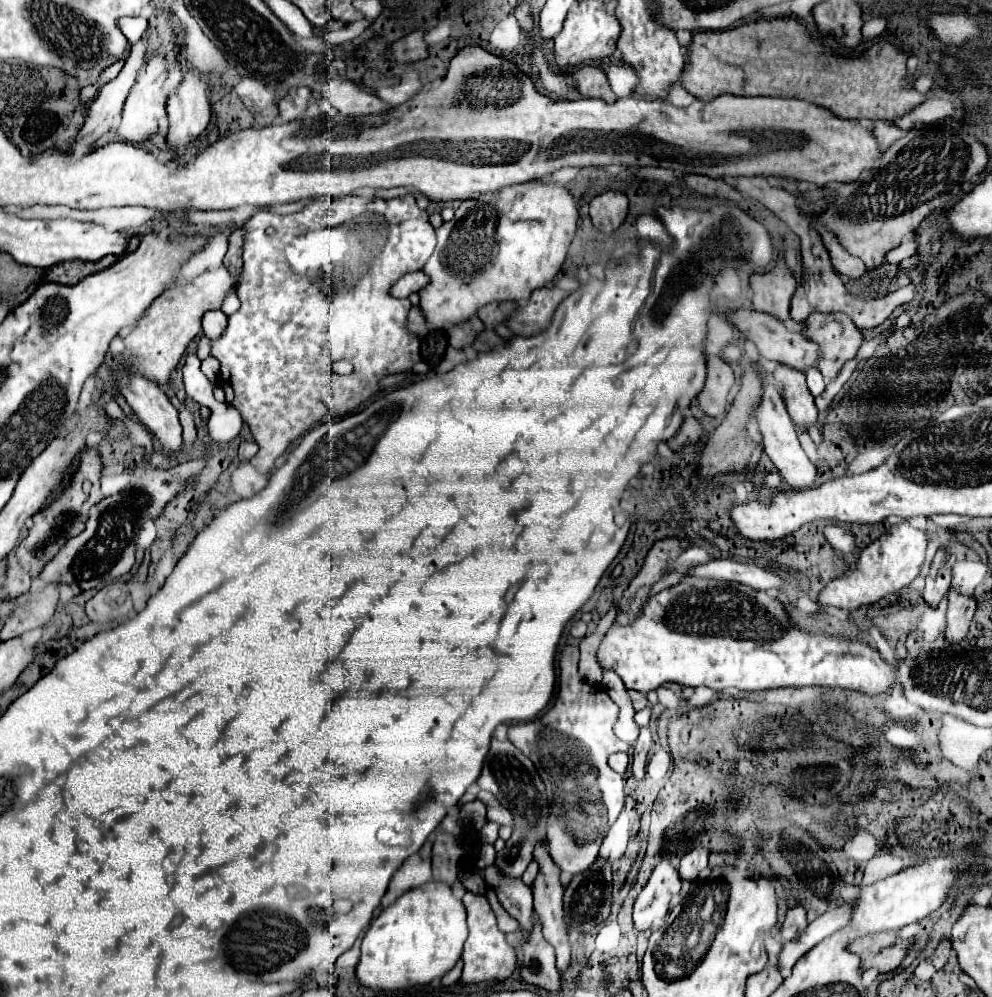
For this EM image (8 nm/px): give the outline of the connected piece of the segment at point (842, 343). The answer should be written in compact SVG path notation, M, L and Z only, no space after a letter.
M813 313L807 319L807 335L821 347L821 375L831 381L839 375L845 361L855 359L863 345L863 333L845 313Z

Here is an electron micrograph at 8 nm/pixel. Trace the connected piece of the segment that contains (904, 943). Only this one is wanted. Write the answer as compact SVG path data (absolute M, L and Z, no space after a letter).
M891 933L865 935L849 945L849 951L861 957L863 969L877 967L883 973L891 973L897 967L901 967L903 959L909 955L911 949L913 949L911 939L903 939Z

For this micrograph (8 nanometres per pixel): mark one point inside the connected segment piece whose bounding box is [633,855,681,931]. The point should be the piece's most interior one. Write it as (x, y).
(653, 902)

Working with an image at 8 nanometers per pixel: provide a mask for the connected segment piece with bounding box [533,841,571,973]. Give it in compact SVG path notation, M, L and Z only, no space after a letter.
M543 841L537 843L535 851L533 851L533 859L537 861L539 865L539 873L533 881L533 897L535 897L535 913L537 917L541 919L541 925L543 925L543 935L545 939L555 947L555 955L557 955L557 969L563 973L569 969L571 965L571 945L569 945L569 939L567 939L567 925L565 925L565 919L563 919L563 883L561 883L561 877L559 877L559 867L553 863L553 859L549 857L547 853L547 847Z

